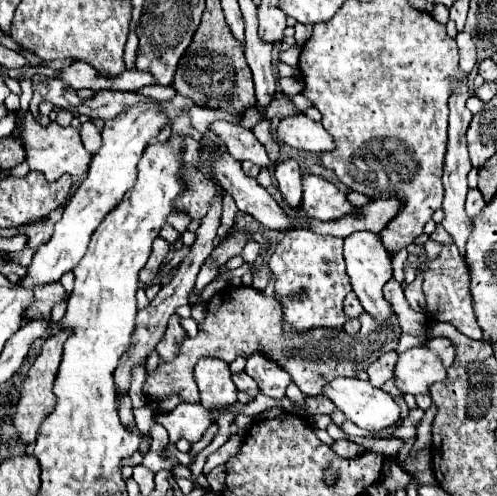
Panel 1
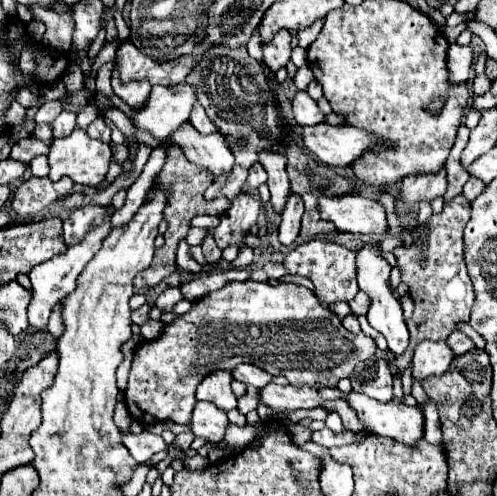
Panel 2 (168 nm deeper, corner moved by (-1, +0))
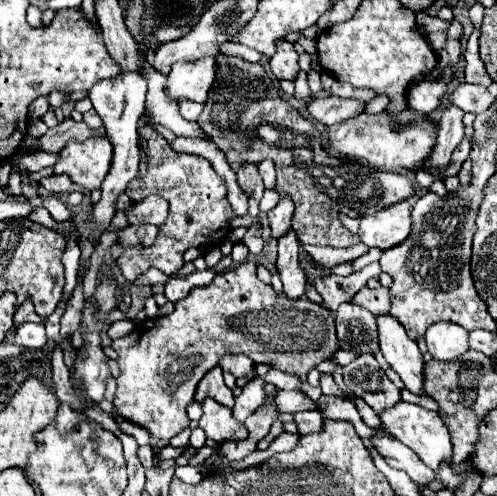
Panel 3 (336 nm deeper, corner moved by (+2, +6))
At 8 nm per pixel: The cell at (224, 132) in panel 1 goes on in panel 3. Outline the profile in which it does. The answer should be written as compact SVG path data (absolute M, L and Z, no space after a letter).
M181 100L181 102L179 102L179 110L181 110L181 116L183 116L183 118L187 118L187 120L197 120L197 118L201 116L203 104L191 102L191 100Z

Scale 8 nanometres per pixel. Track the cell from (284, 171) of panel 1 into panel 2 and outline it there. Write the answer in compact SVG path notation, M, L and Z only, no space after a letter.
M298 194L290 196L290 202L286 204L286 210L282 214L280 230L278 230L278 240L282 246L290 246L296 242L300 234L300 218L304 214L304 202L298 198Z

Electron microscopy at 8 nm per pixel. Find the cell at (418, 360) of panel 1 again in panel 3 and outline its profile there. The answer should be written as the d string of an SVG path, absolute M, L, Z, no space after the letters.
M431 324L425 332L427 350L435 360L455 360L467 346L467 330L457 324Z

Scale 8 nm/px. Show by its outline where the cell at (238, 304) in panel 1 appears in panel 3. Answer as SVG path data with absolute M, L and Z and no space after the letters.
M247 260L235 264L227 272L215 274L211 284L199 286L195 288L195 292L189 292L189 296L175 302L175 310L169 316L157 316L137 322L131 334L113 340L113 348L117 352L121 368L113 404L119 410L121 418L151 432L153 450L167 446L175 434L189 426L187 406L195 400L195 388L203 374L217 366L225 354L245 354L255 364L267 364L285 374L295 374L299 380L305 380L309 370L341 350L335 332L335 316L327 306L311 302L305 296L301 296L299 300L287 300L287 296L275 292L271 284L265 284L257 278L255 266L255 260Z

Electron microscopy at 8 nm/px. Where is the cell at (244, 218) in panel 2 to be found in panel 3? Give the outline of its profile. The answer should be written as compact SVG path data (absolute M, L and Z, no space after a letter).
M243 164L239 170L237 170L237 182L241 186L241 190L253 198L253 200L261 200L263 198L263 180L257 172L257 164Z

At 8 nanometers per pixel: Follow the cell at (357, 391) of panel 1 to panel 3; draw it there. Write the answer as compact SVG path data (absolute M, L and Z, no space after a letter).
M401 400L401 404L395 404L395 408L387 408L387 412L381 412L379 420L397 440L401 440L405 446L409 446L429 468L437 470L441 462L445 462L445 460L451 462L449 432L437 412Z

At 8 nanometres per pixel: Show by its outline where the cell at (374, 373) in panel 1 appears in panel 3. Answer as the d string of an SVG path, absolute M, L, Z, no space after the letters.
M361 354L351 364L343 366L345 386L361 396L377 414L401 400L401 392L381 370L373 354Z

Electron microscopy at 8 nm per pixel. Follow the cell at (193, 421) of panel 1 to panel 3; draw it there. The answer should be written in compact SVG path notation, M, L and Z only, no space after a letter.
M203 400L201 402L203 416L199 420L199 426L203 428L205 436L215 442L223 440L245 440L247 428L233 420L231 410L215 400Z

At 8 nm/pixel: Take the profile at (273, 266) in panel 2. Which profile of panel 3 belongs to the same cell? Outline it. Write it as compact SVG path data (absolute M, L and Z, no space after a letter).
M373 262L359 272L353 272L351 276L335 276L335 274L321 274L321 276L305 274L305 276L313 280L313 286L321 294L323 304L331 312L335 312L339 304L349 302L367 284L369 278L379 276L379 274L381 274L381 266L379 262Z

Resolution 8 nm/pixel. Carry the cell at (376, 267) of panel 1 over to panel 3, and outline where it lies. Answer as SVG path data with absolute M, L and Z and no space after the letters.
M379 314L379 348L391 368L401 376L405 388L415 394L425 394L423 390L423 356L417 342L411 340L405 328L391 314Z

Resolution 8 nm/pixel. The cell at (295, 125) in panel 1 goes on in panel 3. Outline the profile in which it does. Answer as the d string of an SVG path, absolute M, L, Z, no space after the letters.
M409 108L395 118L387 116L385 112L353 116L351 120L345 120L341 124L327 126L327 138L335 152L357 160L359 164L365 164L373 170L417 170L419 164L431 154L437 132L427 116Z

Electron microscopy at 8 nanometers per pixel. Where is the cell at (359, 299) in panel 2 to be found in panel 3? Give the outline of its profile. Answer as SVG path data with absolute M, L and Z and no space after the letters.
M361 288L353 300L353 304L359 304L363 308L367 308L369 312L373 314L387 314L389 308L391 308L391 296L387 292L387 288L377 288L377 290L371 290L371 288Z

